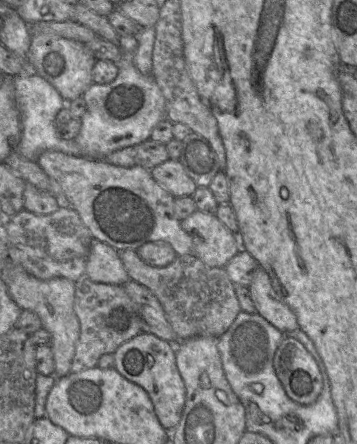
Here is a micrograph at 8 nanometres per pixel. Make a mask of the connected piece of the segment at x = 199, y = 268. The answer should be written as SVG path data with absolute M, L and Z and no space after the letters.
M136 250L119 251L130 279L146 286L160 301L166 318L180 340L207 336L219 338L242 311L224 267L210 267L194 254L178 255L167 266L146 263Z

